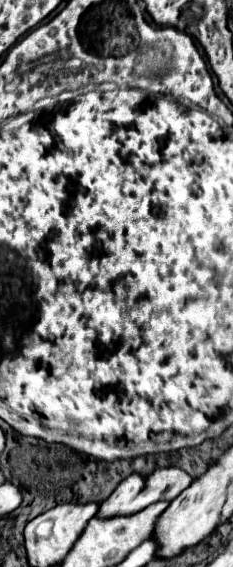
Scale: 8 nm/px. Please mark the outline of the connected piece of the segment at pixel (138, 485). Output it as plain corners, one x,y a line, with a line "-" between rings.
158,468
154,472
150,472
146,478
142,474
130,474
122,484
116,486
116,490
110,494
110,498
106,498
100,504
100,514
96,516
128,516
128,514
136,514
142,508
158,502
158,500
174,500
182,490
186,490
192,484
192,476
188,472
184,472
182,468

